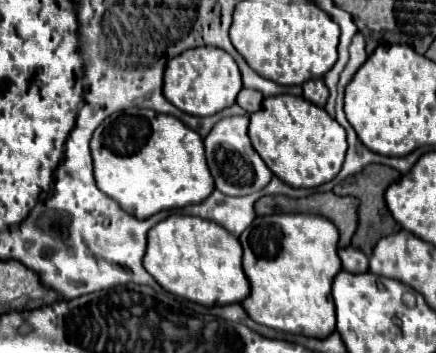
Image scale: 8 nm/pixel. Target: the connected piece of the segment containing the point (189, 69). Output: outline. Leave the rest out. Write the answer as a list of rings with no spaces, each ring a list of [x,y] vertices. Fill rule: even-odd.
[[[193,48],[175,56],[165,70],[163,94],[181,112],[191,116],[213,116],[235,104],[241,84],[241,72],[235,60],[221,48]]]

